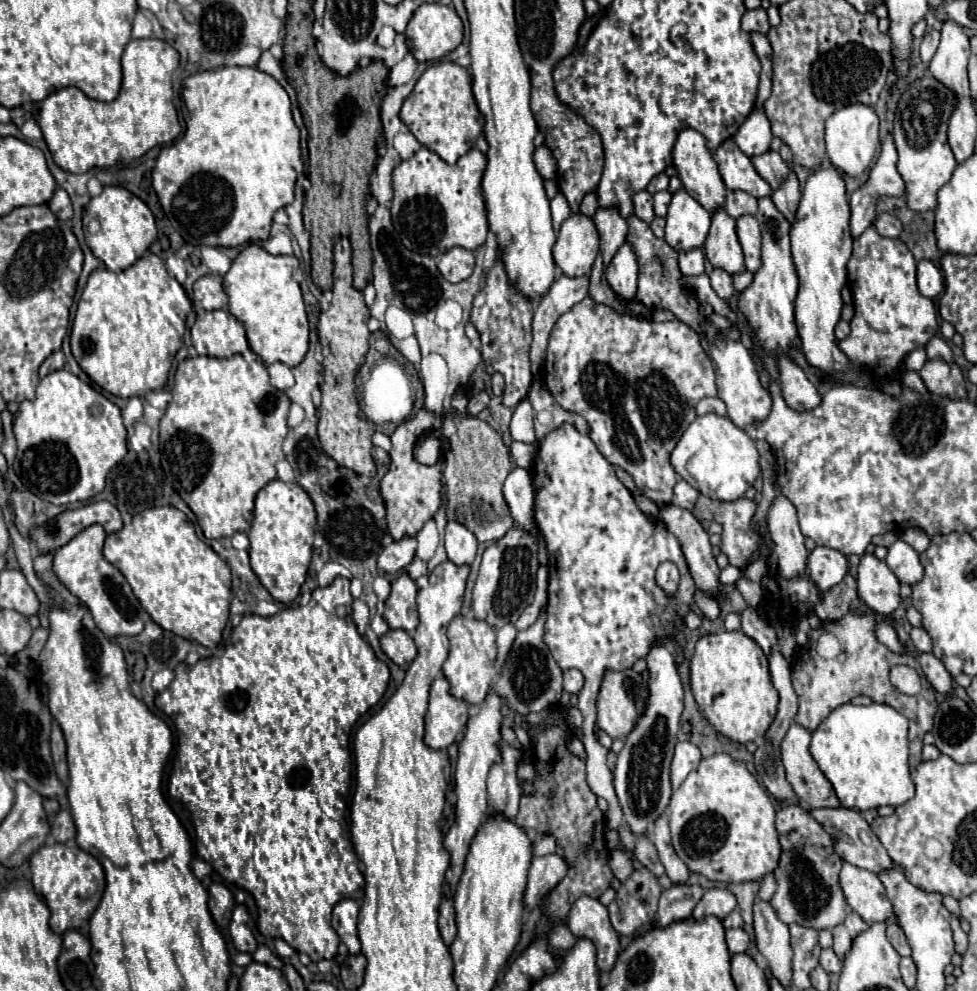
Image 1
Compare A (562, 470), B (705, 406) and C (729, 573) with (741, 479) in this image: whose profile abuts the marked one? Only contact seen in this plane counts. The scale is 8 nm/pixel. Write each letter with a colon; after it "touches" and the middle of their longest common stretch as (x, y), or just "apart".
A: apart
B: touches (712, 412)
C: apart

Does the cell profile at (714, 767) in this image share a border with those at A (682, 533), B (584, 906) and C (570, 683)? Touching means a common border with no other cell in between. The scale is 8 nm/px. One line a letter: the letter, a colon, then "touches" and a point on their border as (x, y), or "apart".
A: apart
B: apart
C: apart

